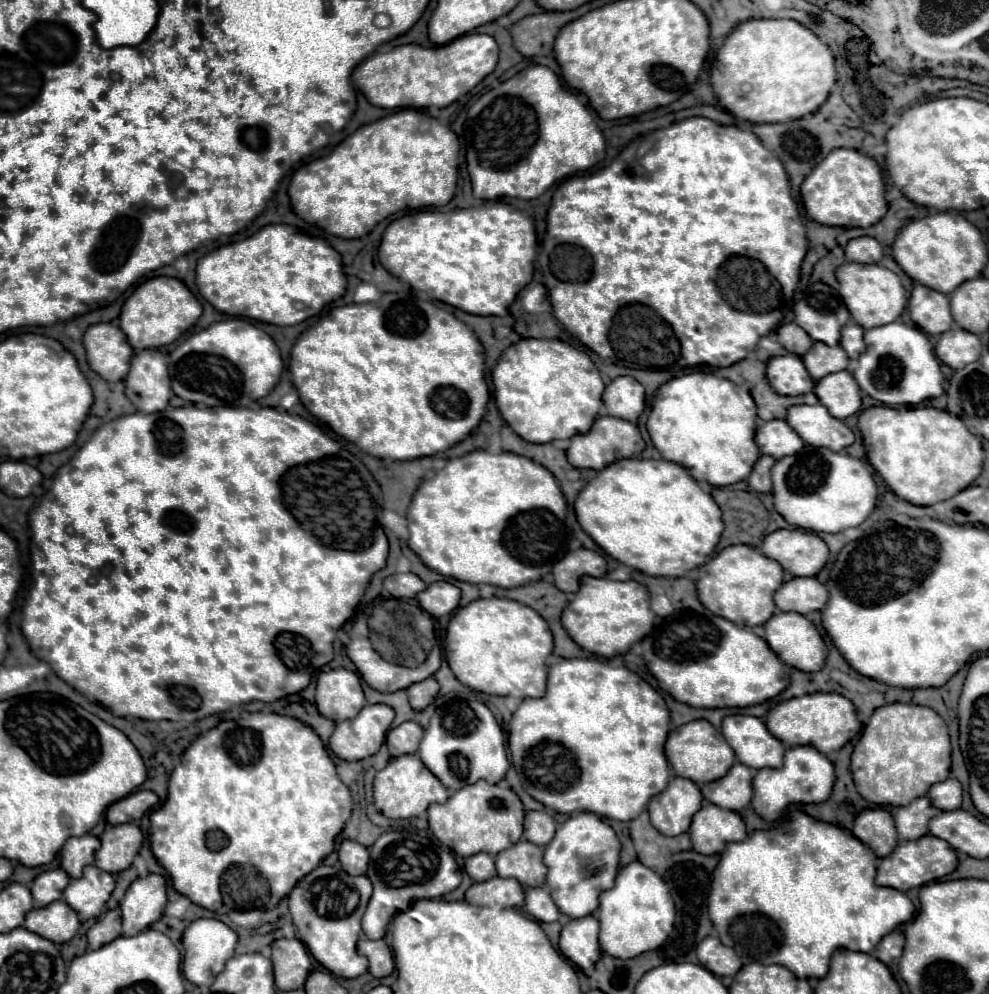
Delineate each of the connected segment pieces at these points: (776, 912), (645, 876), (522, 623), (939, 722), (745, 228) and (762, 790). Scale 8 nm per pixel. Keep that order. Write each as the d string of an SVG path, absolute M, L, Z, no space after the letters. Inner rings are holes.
M792 812L786 826L758 830L746 840L726 846L714 870L708 914L722 944L738 950L744 964L780 964L798 978L824 978L834 950L848 948L854 952L872 952L886 934L914 918L914 904L910 898L900 890L876 886L874 876L876 856L868 846L862 846L852 832L818 822L802 812Z
M634 860L618 872L614 888L606 890L606 894L600 898L600 946L614 958L636 958L664 944L674 928L674 918L676 908L668 884L652 868Z
M480 598L464 608L458 608L450 618L446 632L446 660L454 676L476 692L516 698L540 698L546 692L546 658L552 652L552 634L544 618L516 600L508 598Z
M886 704L874 710L870 722L864 726L862 738L852 752L852 776L862 798L878 806L908 806L920 796L926 796L930 786L944 782L950 776L950 738L946 722L926 706L916 704Z
M686 118L665 129L637 137L622 150L622 154L612 164L599 172L597 170L591 174L573 175L568 180L564 180L552 196L552 206L547 214L546 240L544 240L544 248L540 252L538 264L540 264L540 272L544 276L544 284L548 288L548 294L554 306L556 320L566 326L566 330L572 334L573 338L578 338L584 346L594 350L608 364L626 366L626 368L662 368L662 370L674 368L674 366L688 368L701 364L726 368L744 360L750 352L754 352L758 346L758 340L780 326L782 312L780 310L763 314L740 312L724 304L716 286L720 264L734 254L756 258L780 282L784 297L790 299L793 298L800 280L800 264L806 256L806 244L808 244L806 228L800 222L798 205L790 194L790 182L786 178L784 166L770 150L762 146L762 142L754 136L754 132L736 125L716 124L708 118Z
M796 746L786 750L782 768L762 768L756 772L752 808L762 820L776 822L782 816L782 810L786 810L792 804L826 802L832 794L834 782L836 782L834 766L824 754L820 754L812 746Z

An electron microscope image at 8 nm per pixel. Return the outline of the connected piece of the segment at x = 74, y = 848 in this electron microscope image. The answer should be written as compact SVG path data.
M92 834L70 836L62 848L62 868L70 874L70 878L82 878L84 866L94 862L94 854L100 846L100 840Z

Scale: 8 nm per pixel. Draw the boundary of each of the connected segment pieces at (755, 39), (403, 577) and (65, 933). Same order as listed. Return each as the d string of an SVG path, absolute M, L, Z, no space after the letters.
M746 20L724 40L712 64L712 88L720 104L756 124L790 122L816 112L836 84L830 48L796 20Z
M394 574L384 580L384 588L394 594L394 598L414 598L426 590L426 584L416 574Z
M58 900L50 906L30 910L30 914L26 914L24 928L46 940L52 940L54 944L64 944L76 936L80 918L74 914L74 910L70 910L70 906L66 906L64 900Z

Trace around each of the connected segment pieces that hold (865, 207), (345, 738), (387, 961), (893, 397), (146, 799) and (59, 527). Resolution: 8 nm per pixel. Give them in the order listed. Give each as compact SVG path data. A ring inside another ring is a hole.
M848 148L832 150L802 182L802 200L808 216L824 226L866 228L876 224L886 214L882 170L874 158Z
M368 704L356 718L336 724L330 750L342 760L362 760L380 750L394 720L394 710L386 704Z
M362 938L358 942L358 954L368 958L368 962L370 962L368 972L374 978L384 978L384 976L392 974L392 970L394 970L394 958L392 958L392 952L390 952L390 948L386 946L384 940Z
M892 322L886 326L870 328L866 334L866 352L858 358L858 366L852 372L858 386L888 406L896 404L920 404L944 394L944 374L928 334L916 326Z
M136 790L130 796L114 802L108 812L106 820L110 824L124 824L132 820L140 820L148 810L152 810L158 804L158 796L150 790Z
M168 406L164 412L158 412L158 414L128 414L128 416L120 416L104 426L100 426L94 436L80 448L80 452L64 466L60 468L58 476L54 478L54 484L52 484L52 490L42 498L40 506L34 508L30 512L30 528L32 528L32 578L34 578L34 586L30 590L30 596L24 604L24 626L22 626L22 634L24 638L28 640L30 648L34 648L34 654L36 658L48 662L52 666L52 670L64 680L68 682L70 686L74 686L80 694L84 694L88 700L94 700L94 702L100 702L102 706L106 706L110 712L116 712L116 716L122 716L122 718L142 718L142 720L174 720L174 722L196 722L196 720L202 720L206 716L212 716L212 714L220 714L220 712L228 712L232 706L240 706L240 704L246 704L246 702L252 702L252 700L262 700L262 702L274 702L278 698L284 698L288 694L296 694L302 690L302 686L305 688L308 686L311 675L301 670L301 675L298 676L296 672L288 670L284 664L288 662L296 662L296 668L302 666L304 670L320 670L316 666L324 666L333 659L332 653L332 640L334 640L334 634L336 630L340 630L346 620L351 618L358 610L358 605L362 596L364 596L364 590L372 578L372 574L380 568L384 568L386 564L386 556L388 556L388 540L384 536L384 531L380 526L374 528L372 546L368 550L360 550L360 552L346 552L346 550L334 550L334 548L328 548L328 546L322 546L320 540L312 534L312 532L305 530L302 525L294 518L291 512L282 503L280 498L280 476L288 470L288 468L294 468L294 466L304 466L304 464L310 464L310 462L316 462L316 460L322 460L326 456L334 456L340 452L340 444L336 440L332 440L328 434L324 434L314 422L310 420L304 420L300 416L292 416L288 412L276 410L276 408L240 408L240 406L216 406L216 408L196 408L196 406L184 406L184 408L172 408ZM42 530L50 530L50 536L42 540ZM200 542L218 542L218 558L210 558L210 550L202 550L198 548L196 544ZM102 566L112 566L108 574L102 572Z

